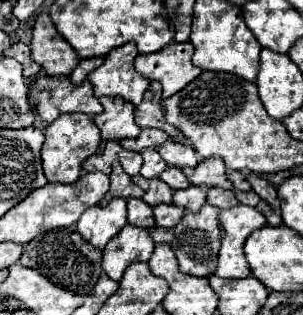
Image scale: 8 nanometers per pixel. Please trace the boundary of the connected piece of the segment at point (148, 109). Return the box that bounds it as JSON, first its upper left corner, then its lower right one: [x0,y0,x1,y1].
[135,82,183,140]

